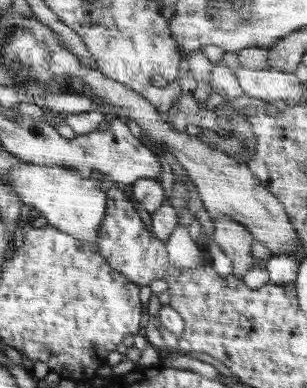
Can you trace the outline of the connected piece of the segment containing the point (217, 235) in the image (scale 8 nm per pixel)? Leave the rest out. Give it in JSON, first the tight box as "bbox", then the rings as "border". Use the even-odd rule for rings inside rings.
{"bbox":[213,215,257,278],"border":[[[225,215],[217,217],[213,223],[214,243],[232,260],[231,273],[243,278],[257,262],[250,248],[253,242],[252,235],[244,225]]]}

